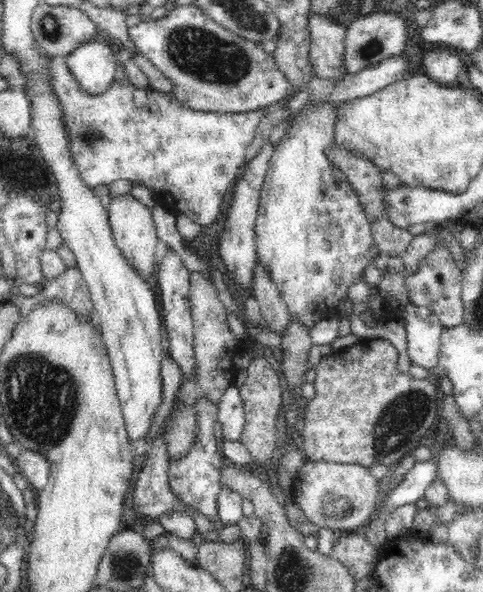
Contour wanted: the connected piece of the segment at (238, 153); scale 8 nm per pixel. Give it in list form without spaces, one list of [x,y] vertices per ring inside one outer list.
[[[49,55],[47,70],[51,76],[49,87],[63,112],[62,120],[72,161],[86,186],[94,188],[114,180],[130,180],[158,192],[161,200],[166,200],[166,194],[172,196],[176,204],[173,210],[185,214],[200,226],[210,226],[216,220],[224,194],[244,167],[248,145],[255,137],[257,124],[267,107],[238,114],[197,111],[178,101],[178,97],[172,93],[137,87],[130,80],[124,84],[112,81],[103,93],[92,94],[80,87],[80,82],[66,64],[66,58]]]

